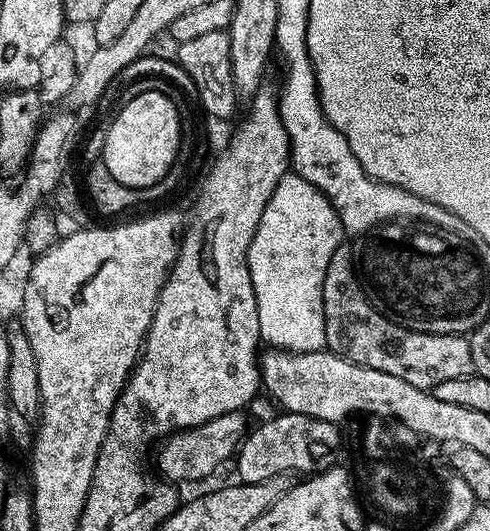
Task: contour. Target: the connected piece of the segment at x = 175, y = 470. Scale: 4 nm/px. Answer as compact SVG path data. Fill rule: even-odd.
M244 413L224 414L215 416L215 420L207 420L198 426L192 426L186 430L178 430L170 434L156 447L157 470L166 482L182 484L181 482L197 482L200 478L209 478L217 470L220 462L225 462L234 457L237 447L247 433Z

